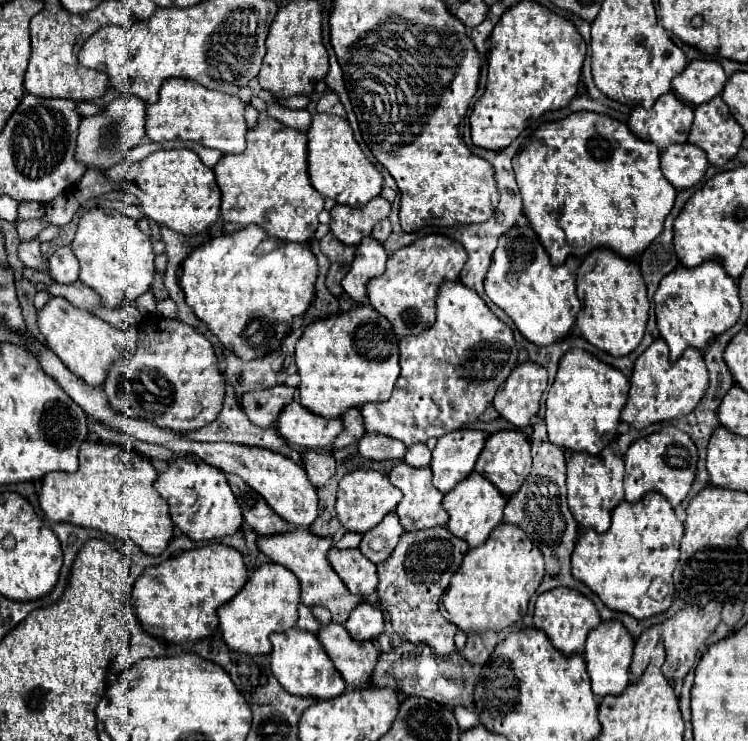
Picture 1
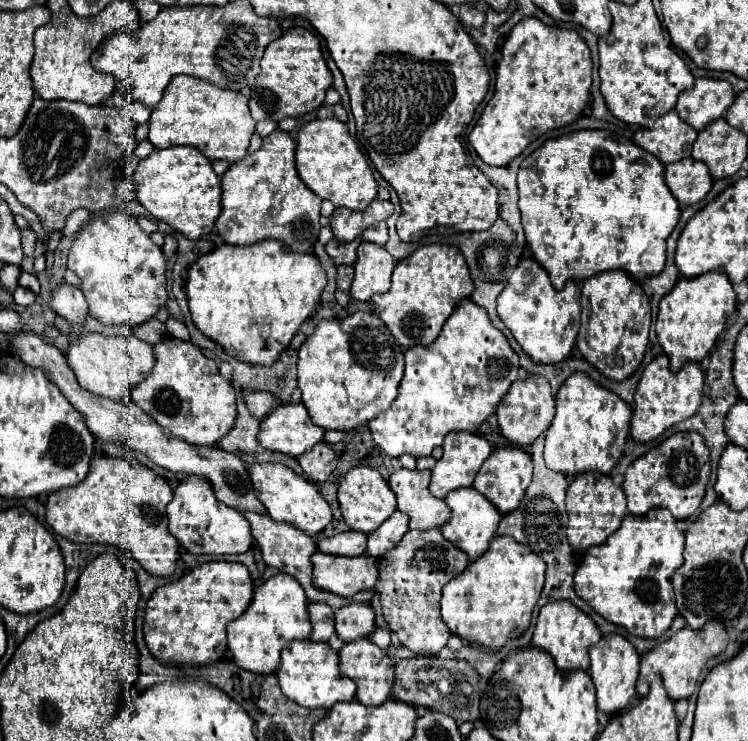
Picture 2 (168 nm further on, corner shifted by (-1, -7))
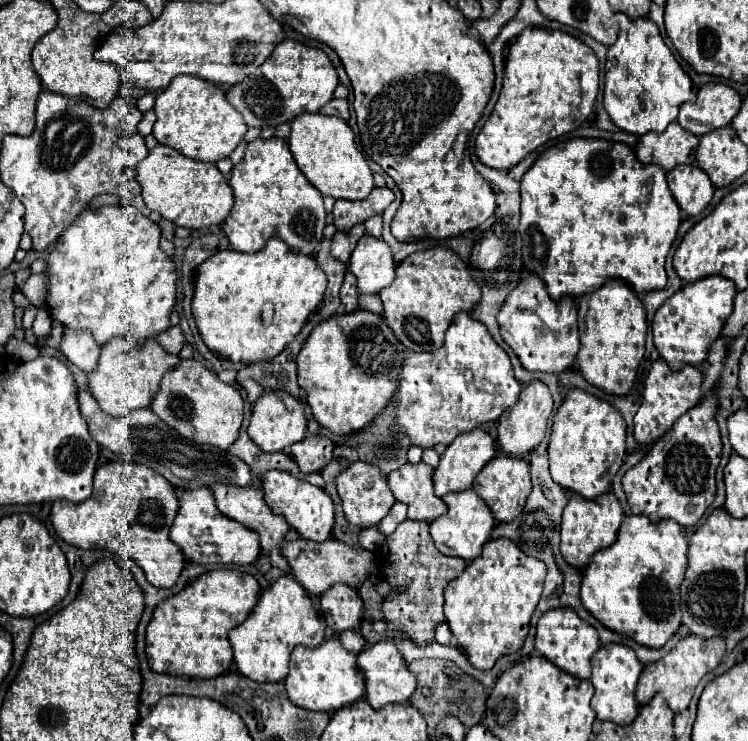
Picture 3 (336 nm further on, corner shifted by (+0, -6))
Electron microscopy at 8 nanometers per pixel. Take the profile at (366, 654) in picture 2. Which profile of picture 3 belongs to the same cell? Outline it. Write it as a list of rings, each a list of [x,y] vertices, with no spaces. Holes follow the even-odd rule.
[[[379,641],[375,645],[365,647],[361,653],[357,653],[357,663],[365,677],[365,699],[375,709],[381,709],[383,705],[389,705],[389,703],[407,701],[417,687],[413,673],[407,669],[407,663],[403,661],[393,641]]]

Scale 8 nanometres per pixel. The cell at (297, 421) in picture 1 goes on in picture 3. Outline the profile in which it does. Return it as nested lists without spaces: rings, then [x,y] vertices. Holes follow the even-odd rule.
[[[265,391],[253,407],[251,423],[249,423],[249,437],[263,449],[263,451],[285,451],[293,443],[301,441],[307,433],[307,417],[303,413],[301,403],[291,397],[287,391]]]

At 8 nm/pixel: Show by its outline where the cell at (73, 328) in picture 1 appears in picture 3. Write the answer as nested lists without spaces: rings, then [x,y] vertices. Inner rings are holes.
[[[111,339],[101,347],[99,363],[91,375],[87,375],[89,381],[89,393],[95,397],[99,407],[113,415],[113,417],[125,417],[135,409],[147,407],[153,399],[153,395],[159,389],[159,381],[163,373],[179,363],[177,355],[169,355],[163,351],[163,347],[149,339],[147,343],[141,343],[139,347],[129,347],[125,339]]]

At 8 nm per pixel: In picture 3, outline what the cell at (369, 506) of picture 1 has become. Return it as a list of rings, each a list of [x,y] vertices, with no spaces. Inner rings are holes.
[[[357,461],[337,477],[337,491],[339,491],[341,503],[343,503],[343,511],[345,511],[347,521],[353,525],[375,527],[389,513],[389,509],[395,503],[395,497],[387,485],[387,479],[381,473],[375,473],[375,469],[379,469],[379,467]]]

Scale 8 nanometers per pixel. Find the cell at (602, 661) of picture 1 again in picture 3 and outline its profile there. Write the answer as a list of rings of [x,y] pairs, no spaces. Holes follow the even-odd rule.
[[[619,643],[601,645],[595,651],[595,655],[591,657],[591,667],[593,667],[591,683],[595,687],[595,695],[593,695],[591,705],[597,713],[597,719],[613,721],[619,725],[629,725],[637,717],[637,711],[639,711],[637,701],[635,701],[635,687],[637,687],[637,679],[641,675],[641,669],[643,669],[635,651],[625,647],[625,645],[619,645]]]

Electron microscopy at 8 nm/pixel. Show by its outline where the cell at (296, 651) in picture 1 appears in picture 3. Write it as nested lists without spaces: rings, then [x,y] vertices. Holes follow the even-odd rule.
[[[327,639],[319,647],[297,645],[291,651],[289,675],[285,677],[289,699],[307,711],[335,713],[337,709],[355,703],[365,693],[363,673],[355,663],[355,653],[347,651],[337,639]]]

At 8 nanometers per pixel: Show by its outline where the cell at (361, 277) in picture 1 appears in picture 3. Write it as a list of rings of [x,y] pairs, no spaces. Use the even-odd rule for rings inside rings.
[[[363,235],[351,255],[349,271],[357,277],[359,293],[379,293],[395,281],[395,259],[391,255],[391,247],[381,239]]]

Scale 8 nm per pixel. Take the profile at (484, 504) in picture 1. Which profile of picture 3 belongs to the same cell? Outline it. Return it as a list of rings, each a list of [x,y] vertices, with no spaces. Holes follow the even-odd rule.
[[[473,489],[447,493],[443,501],[447,503],[449,511],[431,523],[431,537],[435,541],[435,547],[445,555],[455,555],[465,561],[477,559],[481,555],[481,547],[485,545],[485,541],[489,541],[489,535],[495,527],[495,517],[491,515],[491,509],[487,509],[487,503],[483,503],[483,499],[479,499]]]

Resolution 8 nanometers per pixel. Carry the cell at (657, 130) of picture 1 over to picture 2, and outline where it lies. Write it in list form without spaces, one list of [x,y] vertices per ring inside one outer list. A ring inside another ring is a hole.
[[[672,110],[656,120],[656,128],[640,128],[634,134],[634,144],[656,156],[662,164],[672,164],[692,154],[696,136],[698,132]]]

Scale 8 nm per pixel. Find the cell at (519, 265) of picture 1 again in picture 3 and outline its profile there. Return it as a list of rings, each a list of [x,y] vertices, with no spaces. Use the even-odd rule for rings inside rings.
[[[527,275],[517,283],[511,295],[507,295],[497,321],[501,327],[501,337],[519,355],[525,369],[561,373],[575,363],[579,351],[575,301],[571,297],[563,297],[559,301],[551,299],[539,277]]]

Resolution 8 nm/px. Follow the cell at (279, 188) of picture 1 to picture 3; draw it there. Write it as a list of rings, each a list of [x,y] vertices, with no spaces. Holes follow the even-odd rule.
[[[271,137],[251,141],[243,161],[233,167],[229,185],[233,189],[235,205],[221,229],[235,251],[255,253],[271,237],[279,237],[305,255],[315,253],[325,227],[323,195],[299,171],[285,139]]]

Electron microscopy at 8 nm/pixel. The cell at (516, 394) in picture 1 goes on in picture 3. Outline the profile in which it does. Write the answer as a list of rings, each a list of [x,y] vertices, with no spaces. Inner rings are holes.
[[[531,381],[531,383],[523,385],[517,403],[513,407],[509,407],[499,417],[499,439],[497,441],[499,441],[501,451],[505,455],[511,455],[511,457],[527,455],[545,437],[547,421],[549,421],[551,413],[553,413],[553,397],[551,397],[549,387],[545,383],[541,383],[541,381]]]

